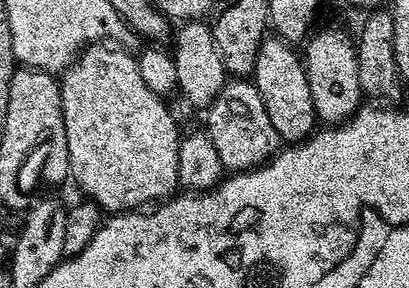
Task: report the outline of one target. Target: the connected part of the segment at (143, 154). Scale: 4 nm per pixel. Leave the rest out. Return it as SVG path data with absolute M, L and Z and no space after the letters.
M108 42L89 44L59 81L70 176L73 181L76 179L83 195L108 214L140 210L153 202L169 199L180 182L178 146L182 132L171 118L167 103L156 96L154 90L146 86L142 74L138 74L136 56Z

